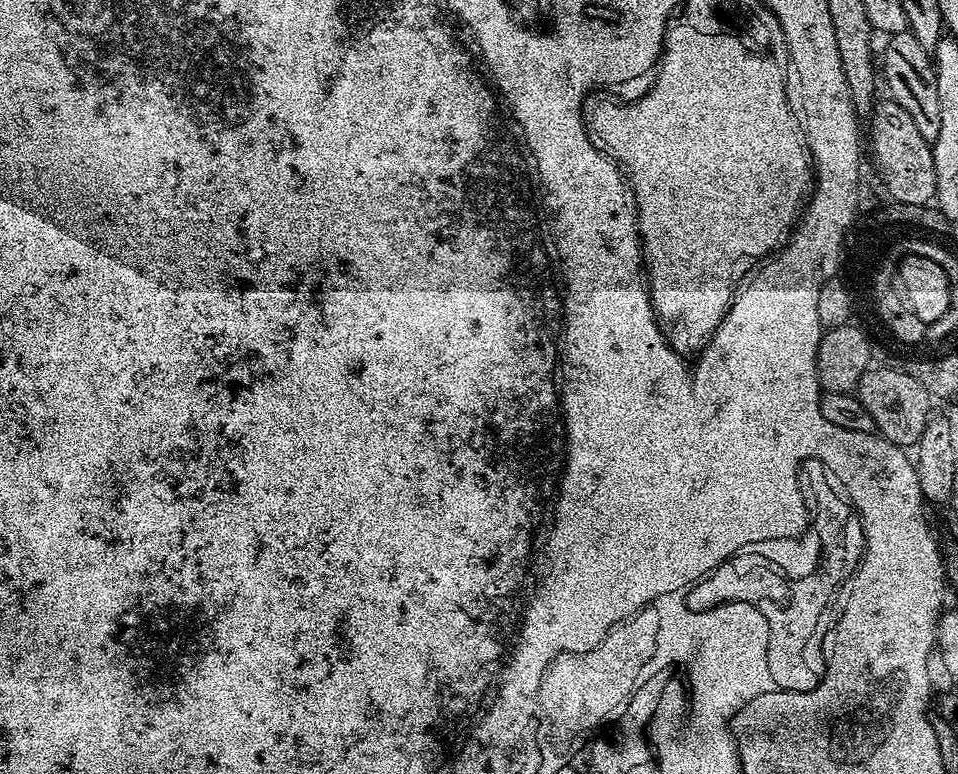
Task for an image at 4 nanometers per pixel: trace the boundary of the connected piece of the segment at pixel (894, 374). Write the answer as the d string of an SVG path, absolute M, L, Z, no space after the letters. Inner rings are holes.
M869 367L860 379L858 395L862 406L870 410L870 418L874 418L876 432L885 436L889 444L919 445L922 434L933 415L934 400L918 381L910 378L907 370L900 369L899 372L896 368Z

